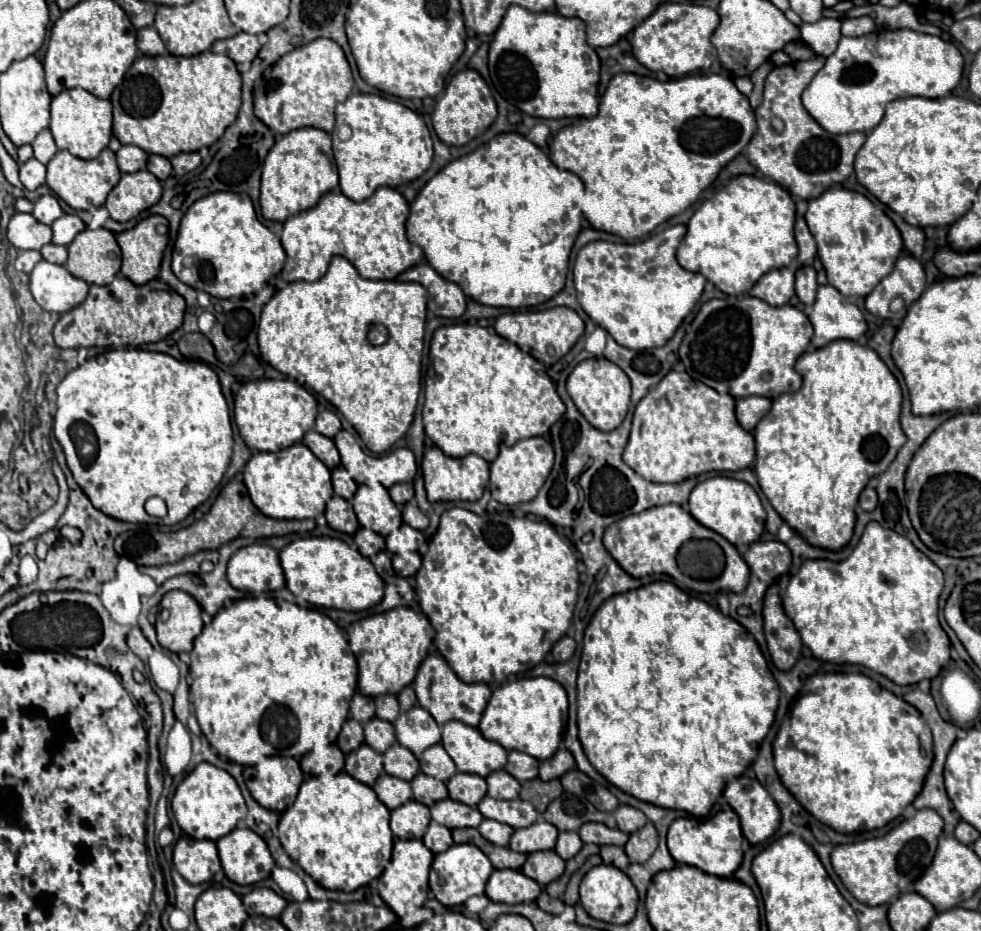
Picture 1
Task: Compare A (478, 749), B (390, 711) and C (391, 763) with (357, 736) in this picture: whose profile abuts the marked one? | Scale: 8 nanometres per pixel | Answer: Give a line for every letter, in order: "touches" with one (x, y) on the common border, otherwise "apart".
A: apart
B: apart
C: apart

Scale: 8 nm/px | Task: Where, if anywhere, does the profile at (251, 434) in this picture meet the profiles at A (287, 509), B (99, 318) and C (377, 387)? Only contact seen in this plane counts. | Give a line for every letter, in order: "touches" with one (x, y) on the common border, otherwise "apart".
A: touches (289, 446)
B: apart
C: touches (315, 401)

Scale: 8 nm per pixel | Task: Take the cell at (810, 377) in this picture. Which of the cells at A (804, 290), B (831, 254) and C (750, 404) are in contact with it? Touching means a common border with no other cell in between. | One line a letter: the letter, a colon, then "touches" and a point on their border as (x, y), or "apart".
A: apart
B: apart
C: touches (763, 418)

